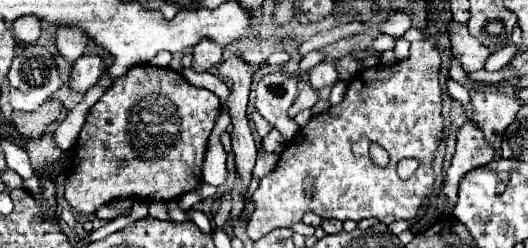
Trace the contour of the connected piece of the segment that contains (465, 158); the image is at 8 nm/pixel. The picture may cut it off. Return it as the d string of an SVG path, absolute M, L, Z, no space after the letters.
M474 121L464 123L456 137L458 137L456 153L452 157L452 163L450 163L448 171L446 171L446 183L444 183L444 187L438 195L438 207L436 207L438 215L450 215L452 213L460 179L468 171L490 163L496 155L494 147L490 147L486 143L482 131L478 129L478 125Z

